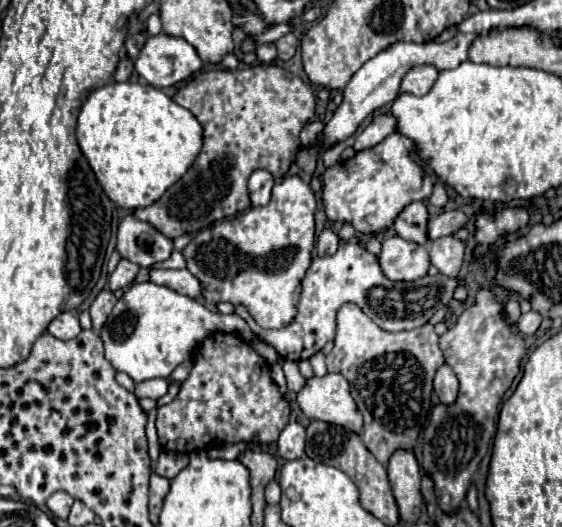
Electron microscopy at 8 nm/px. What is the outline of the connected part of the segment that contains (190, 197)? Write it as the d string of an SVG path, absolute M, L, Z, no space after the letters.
M258 64L246 70L204 70L180 86L174 94L174 102L188 108L204 128L204 146L184 178L180 178L158 202L138 208L136 218L152 224L168 238L182 234L196 234L214 222L234 216L250 208L246 182L250 174L258 168L268 170L274 178L284 178L296 152L300 150L300 130L314 116L314 94L308 84L304 84L292 72L276 64Z

